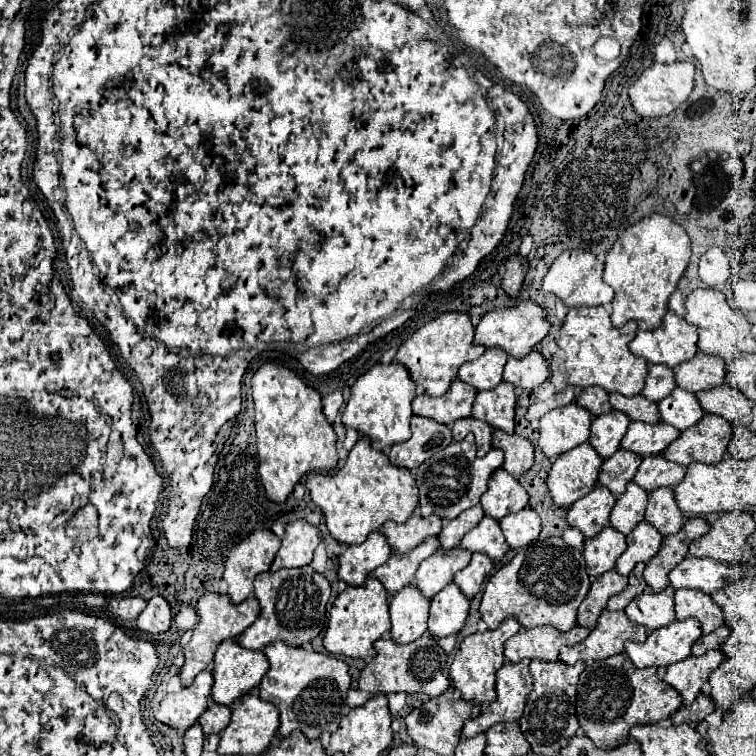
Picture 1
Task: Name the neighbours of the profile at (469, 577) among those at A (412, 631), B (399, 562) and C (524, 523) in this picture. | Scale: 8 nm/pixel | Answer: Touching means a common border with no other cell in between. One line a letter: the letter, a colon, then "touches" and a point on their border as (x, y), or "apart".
A: apart
B: apart
C: apart

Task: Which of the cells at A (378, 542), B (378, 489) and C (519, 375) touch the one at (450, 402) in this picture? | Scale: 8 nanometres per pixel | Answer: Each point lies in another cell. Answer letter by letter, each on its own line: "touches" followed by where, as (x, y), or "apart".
A: apart
B: apart
C: apart

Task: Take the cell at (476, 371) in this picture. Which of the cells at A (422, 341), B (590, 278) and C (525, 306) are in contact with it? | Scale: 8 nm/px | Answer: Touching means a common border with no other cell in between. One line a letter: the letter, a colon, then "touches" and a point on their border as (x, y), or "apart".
A: touches (468, 361)
B: apart
C: touches (499, 349)

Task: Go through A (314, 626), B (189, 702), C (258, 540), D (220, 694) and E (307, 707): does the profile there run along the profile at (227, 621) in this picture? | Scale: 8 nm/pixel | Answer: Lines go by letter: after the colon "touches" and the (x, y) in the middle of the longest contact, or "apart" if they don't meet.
A: touches (255, 618)
B: touches (196, 675)
C: touches (237, 603)
D: touches (217, 648)
E: apart

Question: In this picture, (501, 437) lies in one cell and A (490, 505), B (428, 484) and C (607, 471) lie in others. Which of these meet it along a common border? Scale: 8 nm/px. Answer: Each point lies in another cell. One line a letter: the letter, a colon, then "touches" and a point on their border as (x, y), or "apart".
A: touches (509, 472)
B: touches (502, 454)
C: apart

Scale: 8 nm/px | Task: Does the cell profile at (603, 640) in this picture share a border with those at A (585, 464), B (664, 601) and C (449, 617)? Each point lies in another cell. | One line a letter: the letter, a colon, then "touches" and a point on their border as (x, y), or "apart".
A: apart
B: touches (635, 622)
C: apart

